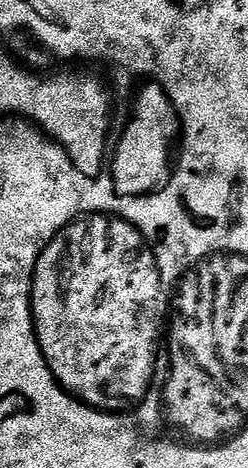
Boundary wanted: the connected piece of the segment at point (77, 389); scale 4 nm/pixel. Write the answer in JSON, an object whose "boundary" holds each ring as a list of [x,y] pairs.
{"boundary":[[[87,215],[74,219],[68,227],[63,228],[41,251],[37,267],[33,271],[33,327],[37,330],[37,340],[41,351],[53,370],[53,376],[57,382],[72,393],[81,402],[97,408],[98,411],[110,413],[125,413],[133,406],[140,404],[149,388],[153,385],[153,372],[157,370],[157,356],[159,344],[163,339],[163,328],[167,323],[167,295],[165,299],[165,287],[161,271],[157,268],[157,258],[153,256],[153,247],[139,233],[135,225],[128,223],[126,219],[118,219],[116,215]]]}

